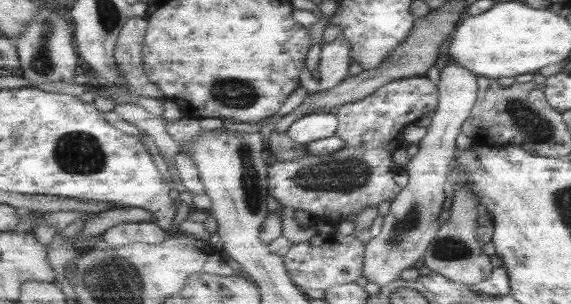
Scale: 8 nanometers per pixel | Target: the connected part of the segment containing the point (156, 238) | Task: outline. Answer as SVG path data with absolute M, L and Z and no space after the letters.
M139 221L111 227L103 234L103 237L110 244L110 248L119 248L136 242L161 244L165 242L167 235L165 228L155 221Z

